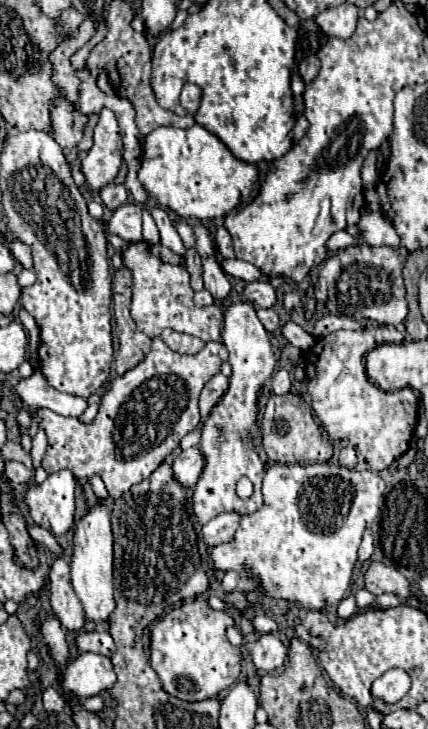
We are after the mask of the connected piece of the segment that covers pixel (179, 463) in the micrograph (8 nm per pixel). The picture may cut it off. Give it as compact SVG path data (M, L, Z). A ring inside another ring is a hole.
M191 447L181 451L179 457L171 463L173 467L173 479L183 487L183 489L193 489L195 481L199 479L199 473L203 471L203 455L199 453L199 447Z

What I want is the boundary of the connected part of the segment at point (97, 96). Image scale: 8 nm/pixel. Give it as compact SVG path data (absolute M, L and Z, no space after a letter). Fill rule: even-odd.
M79 69L77 71L79 79L81 79L81 99L79 99L79 105L81 105L81 111L83 113L99 113L103 107L105 107L105 95L99 91L95 79L91 75L87 75L87 69Z

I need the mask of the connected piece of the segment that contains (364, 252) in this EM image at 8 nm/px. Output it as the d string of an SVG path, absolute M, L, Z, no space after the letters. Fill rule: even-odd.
M357 243L337 251L319 267L319 289L327 293L327 309L335 315L353 315L381 325L399 325L407 317L403 259L393 247L371 247Z

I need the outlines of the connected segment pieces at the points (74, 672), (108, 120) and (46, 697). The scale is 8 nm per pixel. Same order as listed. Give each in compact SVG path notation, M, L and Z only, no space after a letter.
M81 653L77 659L69 661L63 673L63 687L85 699L109 691L117 681L109 657L97 653Z
M105 107L99 113L99 123L95 125L95 143L89 149L87 157L81 161L81 171L91 191L101 191L117 177L121 153L123 141L117 117L111 109Z
M49 687L49 689L43 693L43 707L45 707L47 713L59 713L59 711L63 711L65 701L63 701L63 697L57 693L57 689Z

